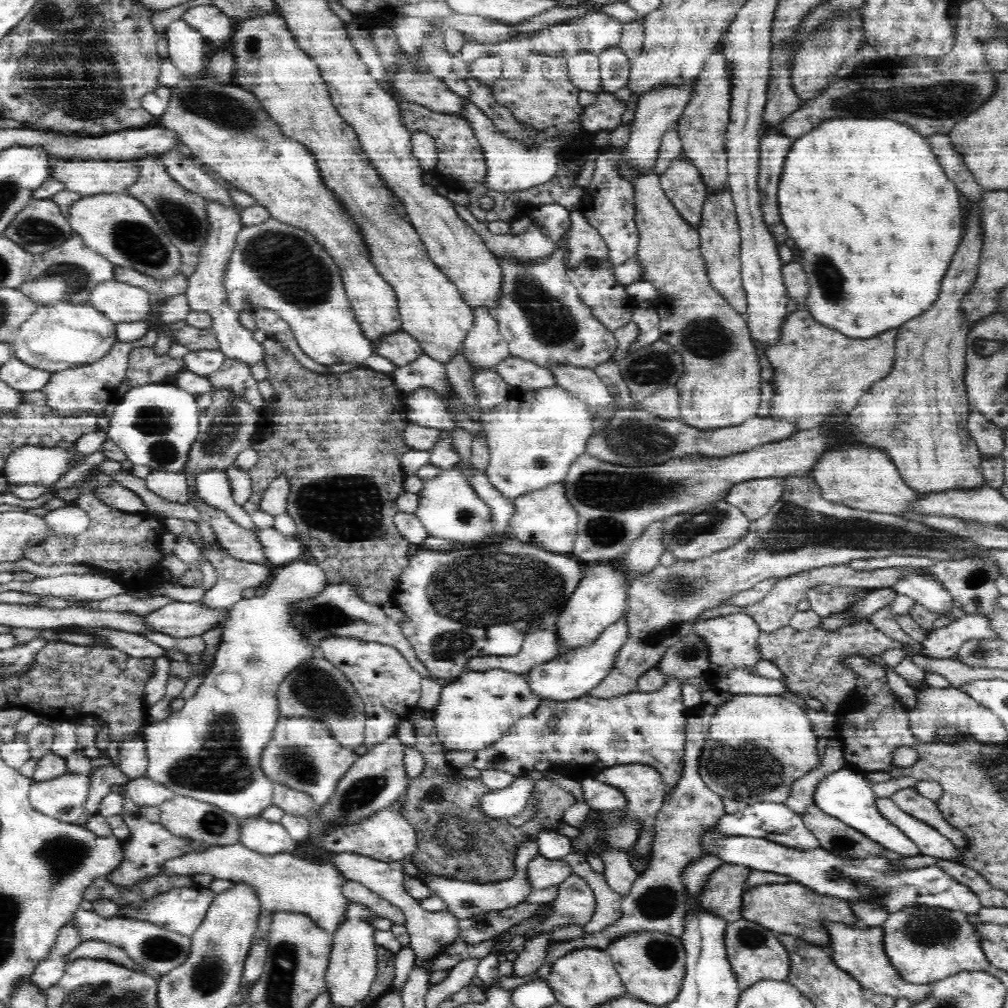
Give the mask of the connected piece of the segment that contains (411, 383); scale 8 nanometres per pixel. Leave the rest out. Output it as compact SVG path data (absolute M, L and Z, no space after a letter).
M425 353L406 366L393 371L392 377L398 389L404 393L414 392L418 388L435 390L442 400L448 400L451 382L444 363L429 358Z

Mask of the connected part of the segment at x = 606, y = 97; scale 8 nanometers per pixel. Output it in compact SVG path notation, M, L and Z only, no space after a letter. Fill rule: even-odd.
M597 93L596 104L585 107L580 126L592 133L599 130L616 130L620 126L622 113L626 110L628 100L616 98L614 93Z

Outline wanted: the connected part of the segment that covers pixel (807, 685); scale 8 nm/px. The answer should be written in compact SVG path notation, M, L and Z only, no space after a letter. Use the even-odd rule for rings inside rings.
M870 620L842 626L838 630L826 630L822 626L798 630L787 624L779 629L761 631L757 639L761 658L770 660L779 668L786 690L800 696L800 699L810 696L819 700L825 706L822 712L832 715L840 710L840 705L858 686L856 671L846 666L846 658L870 659L881 656L886 650L903 648L898 639L878 630Z

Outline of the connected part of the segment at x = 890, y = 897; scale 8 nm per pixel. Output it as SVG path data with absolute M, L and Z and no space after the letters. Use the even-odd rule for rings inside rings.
M714 825L702 835L699 849L702 853L718 855L724 864L740 863L753 870L790 876L793 882L813 890L815 894L839 898L847 903L867 898L874 901L874 905L881 905L888 914L898 913L908 906L921 905L930 909L958 910L971 915L977 914L983 907L977 894L958 882L942 866L934 864L904 869L894 865L894 860L888 858L888 854L884 857L840 857L822 846L794 849L794 846L782 845L766 837L722 837Z

